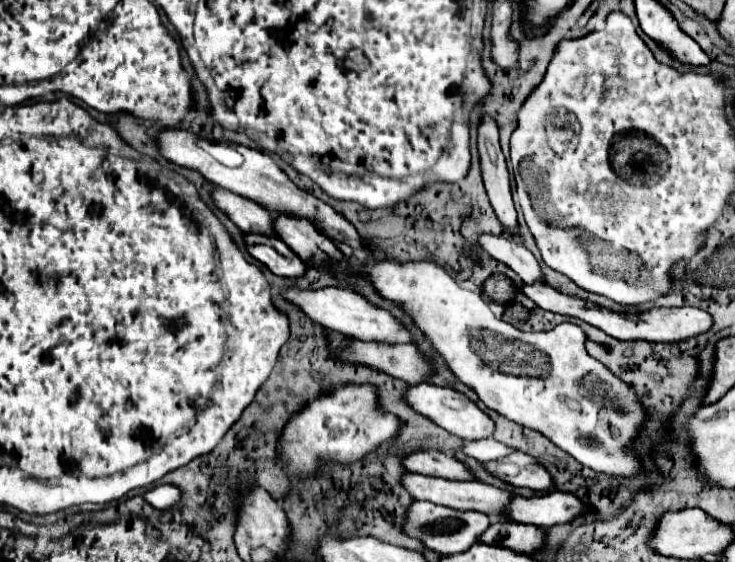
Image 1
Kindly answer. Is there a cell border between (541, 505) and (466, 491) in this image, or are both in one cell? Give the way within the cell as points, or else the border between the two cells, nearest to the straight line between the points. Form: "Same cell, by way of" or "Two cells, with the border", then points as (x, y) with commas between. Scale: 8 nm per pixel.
Two cells, with the border (507, 520), (504, 513), (505, 506), (508, 506), (509, 500), (511, 500), (511, 498), (514, 496)

